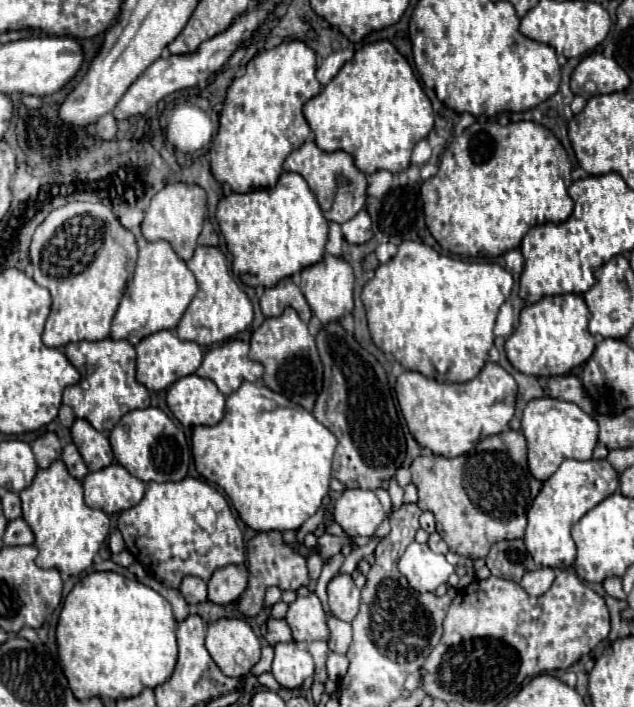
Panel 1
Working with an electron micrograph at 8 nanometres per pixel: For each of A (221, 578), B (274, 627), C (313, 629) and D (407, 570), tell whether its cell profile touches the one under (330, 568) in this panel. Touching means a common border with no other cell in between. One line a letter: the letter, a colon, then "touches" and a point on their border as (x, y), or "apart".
A: apart
B: apart
C: touches (322, 607)
D: apart

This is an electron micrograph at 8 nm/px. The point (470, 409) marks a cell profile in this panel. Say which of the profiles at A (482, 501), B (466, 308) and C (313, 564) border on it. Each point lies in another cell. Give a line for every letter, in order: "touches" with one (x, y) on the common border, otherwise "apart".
A: touches (466, 452)
B: touches (443, 380)
C: apart

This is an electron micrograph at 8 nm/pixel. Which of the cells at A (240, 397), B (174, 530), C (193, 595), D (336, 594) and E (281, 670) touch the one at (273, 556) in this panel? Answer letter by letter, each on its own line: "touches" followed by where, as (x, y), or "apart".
A: touches (269, 531)
B: touches (245, 552)
C: apart
D: apart
E: apart

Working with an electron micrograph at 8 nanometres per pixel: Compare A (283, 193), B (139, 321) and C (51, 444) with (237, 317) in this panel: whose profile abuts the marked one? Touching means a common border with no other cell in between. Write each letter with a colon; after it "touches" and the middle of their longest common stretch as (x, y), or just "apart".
A: touches (234, 276)
B: touches (194, 294)
C: apart

